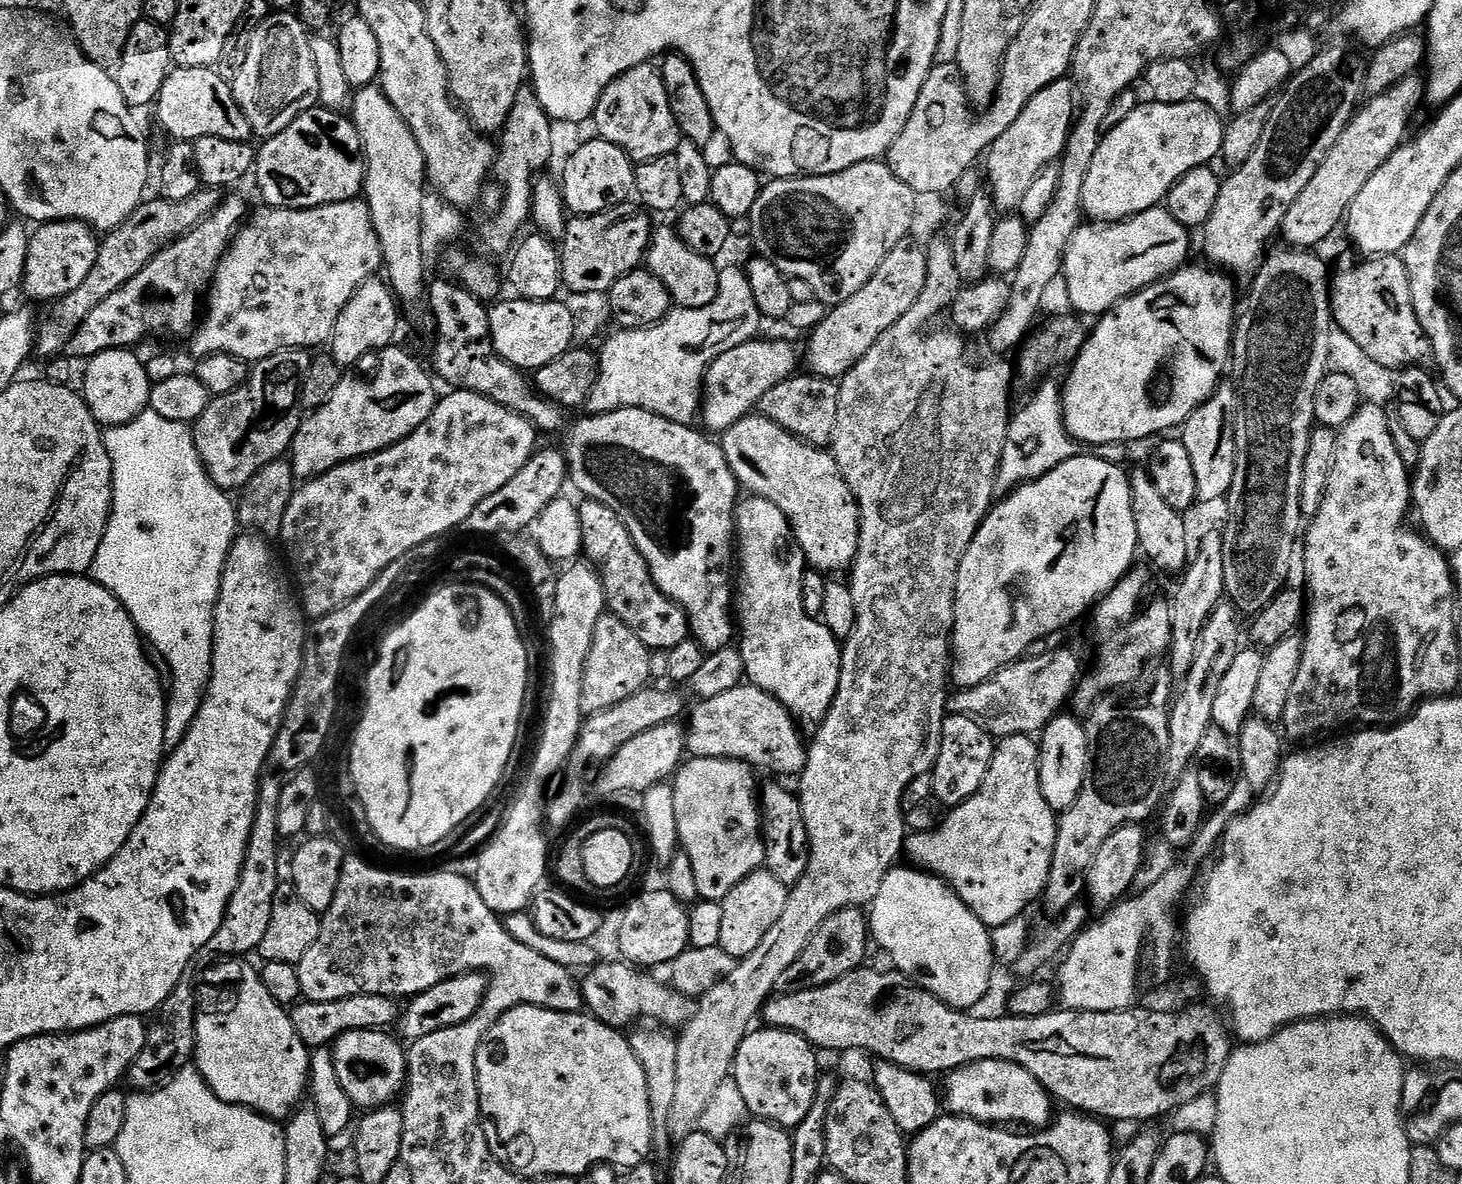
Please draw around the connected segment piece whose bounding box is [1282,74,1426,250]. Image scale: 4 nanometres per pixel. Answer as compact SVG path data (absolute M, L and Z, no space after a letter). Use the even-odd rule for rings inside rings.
M1408 74L1397 79L1381 96L1374 97L1364 109L1361 107L1324 158L1311 169L1312 177L1303 181L1293 205L1284 216L1282 236L1289 240L1287 243L1293 249L1315 249L1315 244L1322 243L1339 224L1341 227L1348 208L1354 198L1358 198L1358 190L1362 190L1362 186L1366 186L1374 173L1405 143L1412 107L1426 92L1425 81L1418 77Z

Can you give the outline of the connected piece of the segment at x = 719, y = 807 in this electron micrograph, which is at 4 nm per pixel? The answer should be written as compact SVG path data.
M718 758L689 759L687 763L685 763L683 767L675 773L674 787L676 803L679 811L682 813L682 827L679 829L679 839L682 841L683 847L688 847L688 851L686 852L687 857L695 858L696 860L696 866L691 871L697 878L697 890L699 895L703 897L705 901L727 901L728 895L734 891L751 872L761 871L761 869L765 867L764 854L766 854L766 844L758 844L758 840L756 840L756 838L758 838L758 834L754 834L754 832L752 832L752 830L754 830L754 824L762 824L762 822L754 822L754 810L752 810L752 804L750 804L750 800L758 799L758 784L756 788L755 774L757 775L754 771L753 765L745 764L742 760L719 760Z

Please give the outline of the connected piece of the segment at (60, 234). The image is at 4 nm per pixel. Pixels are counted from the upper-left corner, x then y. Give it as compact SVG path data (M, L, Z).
M58 220L36 228L28 251L23 287L36 300L56 302L78 290L100 257L97 233L79 220Z

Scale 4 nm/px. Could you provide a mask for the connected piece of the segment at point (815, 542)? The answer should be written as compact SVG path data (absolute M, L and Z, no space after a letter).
M749 414L732 424L723 433L722 447L738 481L757 476L755 491L786 516L791 535L811 567L846 572L855 565L860 549L860 507L831 451L798 439L763 414Z

